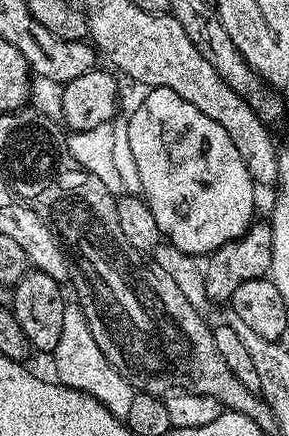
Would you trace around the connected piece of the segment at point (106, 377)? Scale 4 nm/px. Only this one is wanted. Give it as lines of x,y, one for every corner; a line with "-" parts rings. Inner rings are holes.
67,304
64,308
64,325
60,328
60,340
54,349
52,361
55,374
53,377
61,385
71,386
74,390
92,396
97,402
104,404
108,412
125,420
136,391
128,384
128,380
124,380
124,376
120,376
120,372
116,372
108,356
100,352
100,344
96,344
96,339
92,337
92,328
88,328
88,320
77,304

